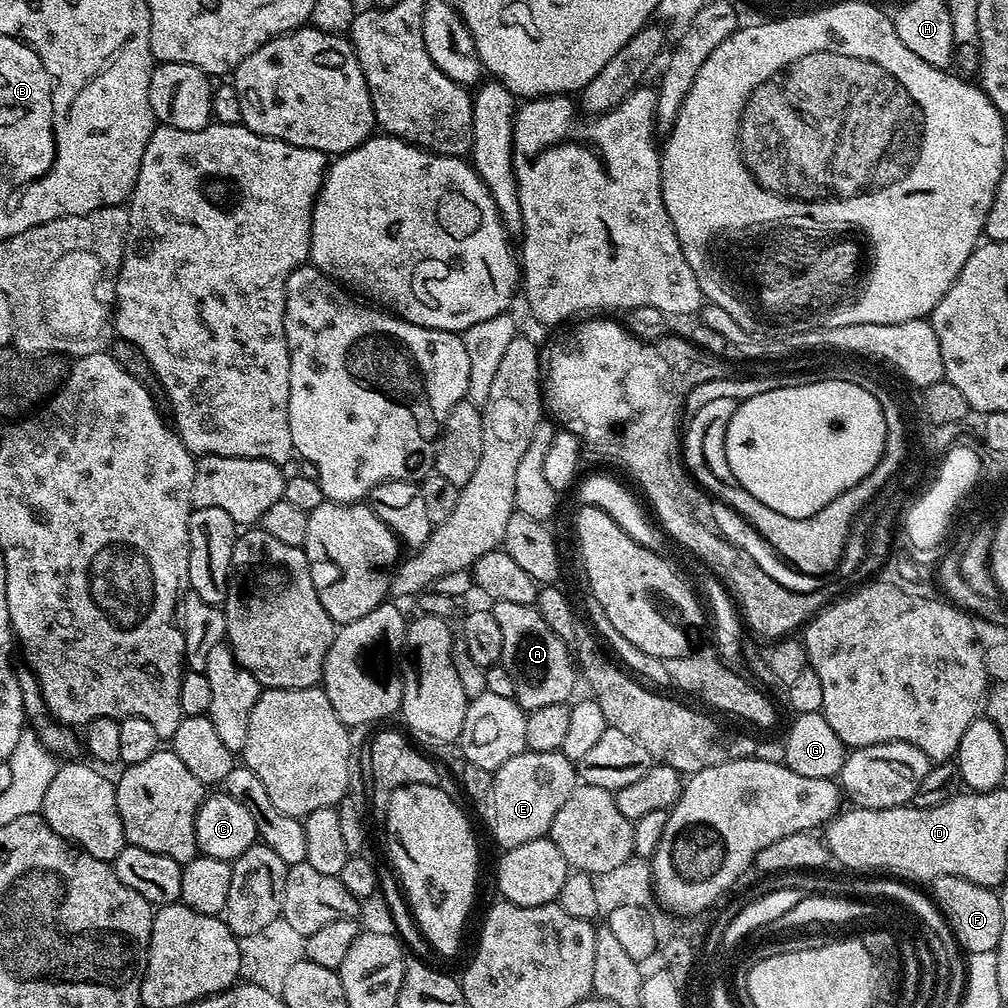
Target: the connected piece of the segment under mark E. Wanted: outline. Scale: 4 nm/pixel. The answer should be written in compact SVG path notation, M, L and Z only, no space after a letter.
M525 751L510 762L502 762L492 773L495 797L495 819L490 825L492 836L507 850L548 836L554 814L562 810L566 798L578 783L578 768L564 753Z

